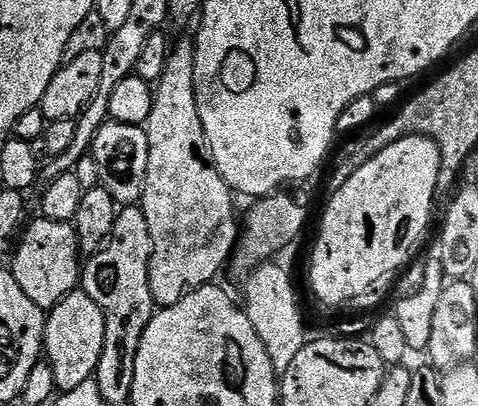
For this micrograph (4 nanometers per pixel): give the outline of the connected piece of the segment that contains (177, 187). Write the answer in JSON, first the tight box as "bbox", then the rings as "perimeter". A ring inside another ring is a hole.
{"bbox":[141,35,241,308],"perimeter":[[[190,35],[183,36],[179,41],[172,43],[170,45],[169,51],[167,53],[167,61],[165,62],[164,72],[161,74],[159,80],[154,85],[153,88],[155,97],[153,98],[153,110],[149,110],[149,118],[146,122],[147,129],[147,137],[149,138],[149,170],[145,174],[145,190],[143,191],[143,199],[141,201],[141,207],[143,209],[143,213],[145,214],[145,222],[149,222],[149,238],[151,239],[151,261],[149,262],[149,290],[153,290],[153,298],[155,299],[156,305],[159,308],[168,308],[169,306],[173,306],[177,302],[181,302],[181,298],[185,298],[189,295],[193,290],[197,290],[201,286],[205,286],[206,284],[212,283],[216,279],[215,275],[218,274],[219,271],[222,270],[223,267],[228,267],[229,261],[232,259],[234,250],[235,250],[235,242],[239,238],[239,233],[241,231],[240,225],[237,223],[237,216],[235,220],[235,204],[231,199],[233,199],[233,193],[230,188],[227,187],[226,182],[221,178],[221,174],[217,169],[215,169],[215,165],[208,162],[209,160],[209,149],[207,147],[207,139],[205,138],[205,126],[201,126],[201,114],[197,114],[197,94],[195,93],[195,41],[192,39]]]}

